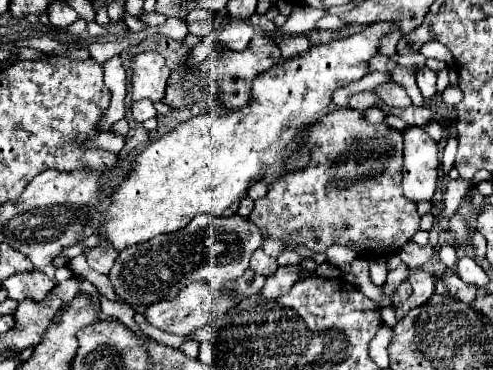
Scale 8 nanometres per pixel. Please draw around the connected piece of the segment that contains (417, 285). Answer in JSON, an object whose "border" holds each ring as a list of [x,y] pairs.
{"border":[[[411,269],[407,275],[407,283],[411,285],[413,293],[409,297],[409,307],[423,305],[435,293],[435,275],[429,269]]]}

